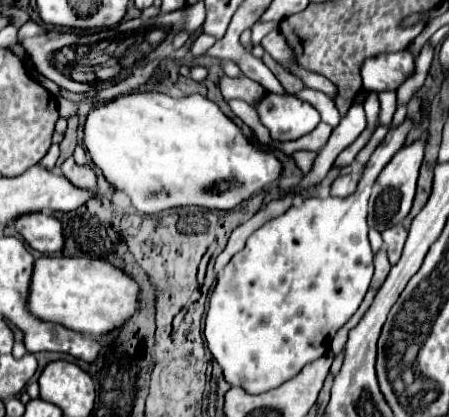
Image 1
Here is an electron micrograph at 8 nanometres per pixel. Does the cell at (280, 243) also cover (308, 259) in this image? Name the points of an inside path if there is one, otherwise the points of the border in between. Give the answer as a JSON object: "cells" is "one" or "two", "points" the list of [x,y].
{"cells":"one","points":[[291,253]]}

